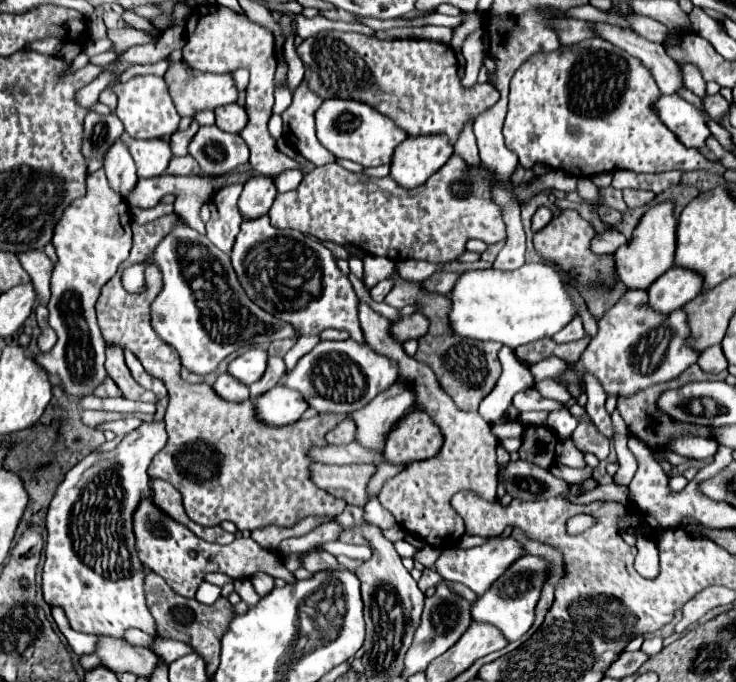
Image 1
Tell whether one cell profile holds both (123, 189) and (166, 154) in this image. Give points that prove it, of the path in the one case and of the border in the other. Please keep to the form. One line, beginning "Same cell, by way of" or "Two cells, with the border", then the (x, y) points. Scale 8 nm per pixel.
Two cells, with the border (121, 138), (123, 139), (123, 142), (128, 146), (128, 149), (132, 154), (132, 159), (134, 160), (139, 178)

